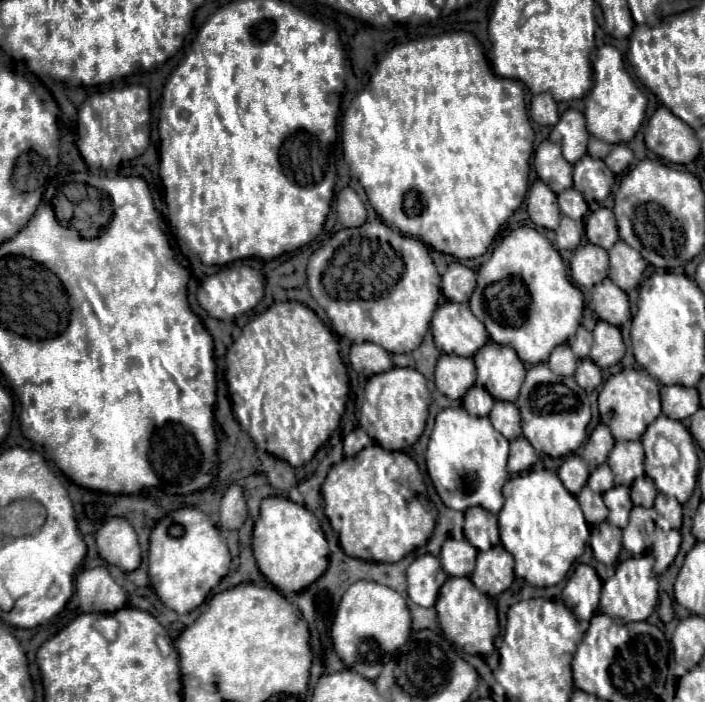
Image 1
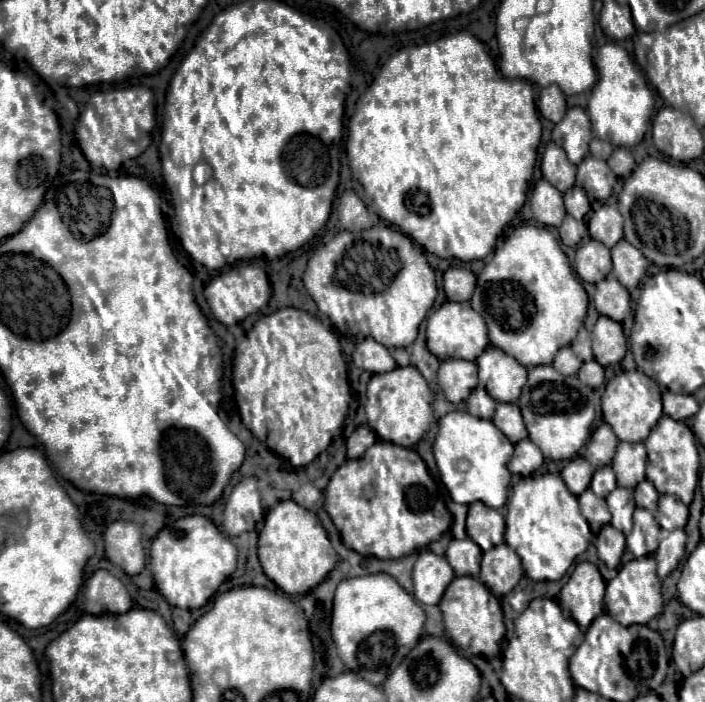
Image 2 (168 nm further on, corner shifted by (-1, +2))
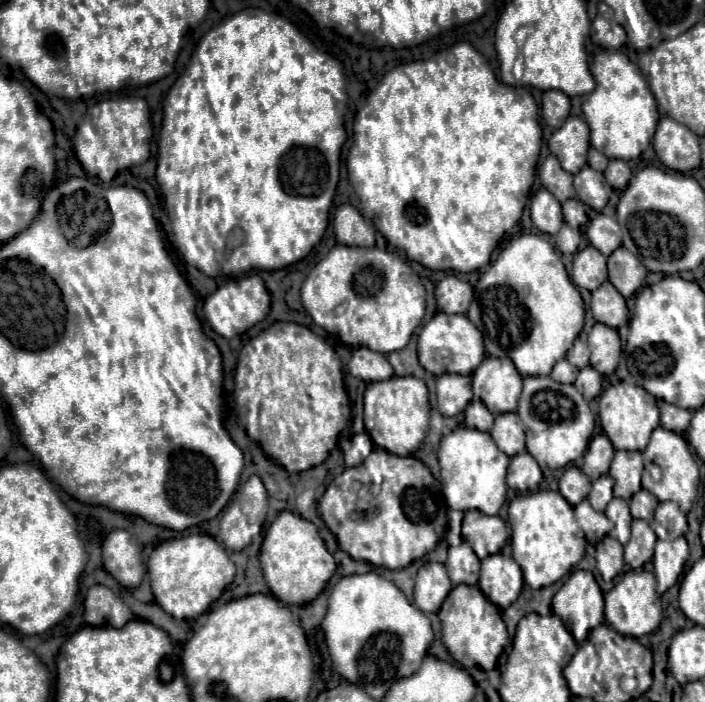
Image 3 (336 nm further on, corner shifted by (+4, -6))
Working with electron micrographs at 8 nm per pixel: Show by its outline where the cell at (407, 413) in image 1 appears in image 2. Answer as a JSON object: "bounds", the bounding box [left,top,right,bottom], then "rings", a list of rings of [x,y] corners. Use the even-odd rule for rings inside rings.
{"bounds":[365,367,433,447],"rings":[[[397,367],[383,375],[373,375],[367,383],[365,412],[369,427],[385,441],[401,447],[413,447],[433,423],[431,391],[415,367]]]}

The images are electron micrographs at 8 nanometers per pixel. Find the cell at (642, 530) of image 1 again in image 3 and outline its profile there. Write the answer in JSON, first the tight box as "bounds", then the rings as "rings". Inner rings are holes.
{"bounds":[624,519,656,569],"rings":[[[634,519],[632,521],[632,537],[628,545],[624,547],[624,561],[632,569],[644,567],[654,555],[654,543],[656,543],[656,533],[652,531],[648,521]]]}

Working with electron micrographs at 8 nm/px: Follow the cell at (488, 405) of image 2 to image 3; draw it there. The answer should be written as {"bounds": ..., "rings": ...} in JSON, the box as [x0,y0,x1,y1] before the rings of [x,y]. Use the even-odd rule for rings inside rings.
{"bounds":[466,399,494,431],"rings":[[[472,399],[472,403],[468,403],[466,411],[466,427],[474,427],[478,431],[490,431],[492,429],[492,419],[494,415],[488,411],[488,407],[484,407],[484,403],[480,403],[480,399]]]}

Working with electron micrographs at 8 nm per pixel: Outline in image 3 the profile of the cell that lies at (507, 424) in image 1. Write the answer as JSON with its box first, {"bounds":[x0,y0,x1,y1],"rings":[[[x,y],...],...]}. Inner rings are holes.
{"bounds":[490,413,526,457],"rings":[[[500,413],[494,421],[490,435],[496,441],[496,445],[500,447],[500,451],[504,451],[508,457],[524,451],[526,431],[516,413]]]}

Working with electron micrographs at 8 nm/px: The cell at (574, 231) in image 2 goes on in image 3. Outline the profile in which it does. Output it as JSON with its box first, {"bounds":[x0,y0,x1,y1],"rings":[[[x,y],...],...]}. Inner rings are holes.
{"bounds":[556,223,580,255],"rings":[[[564,223],[562,229],[560,229],[558,235],[556,235],[556,247],[558,247],[562,253],[570,255],[570,253],[576,253],[578,245],[580,245],[580,231],[578,231],[578,229],[572,229],[572,227],[568,227],[568,225]]]}

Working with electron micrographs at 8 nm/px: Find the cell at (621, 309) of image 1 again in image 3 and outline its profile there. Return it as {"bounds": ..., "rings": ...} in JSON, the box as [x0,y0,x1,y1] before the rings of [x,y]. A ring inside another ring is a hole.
{"bounds":[590,281,628,327],"rings":[[[610,281],[602,283],[594,293],[592,293],[592,303],[590,303],[592,315],[598,323],[604,323],[608,327],[620,327],[628,319],[628,309],[624,297],[612,287]]]}

